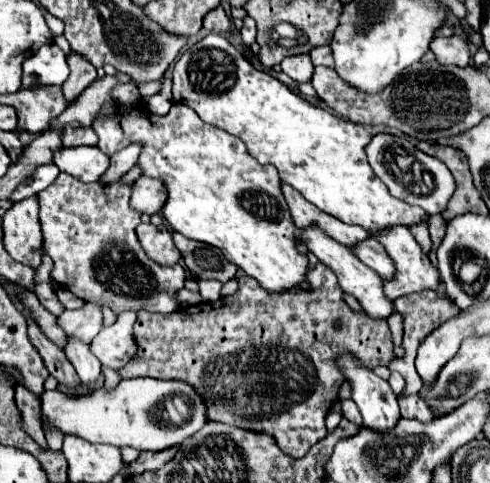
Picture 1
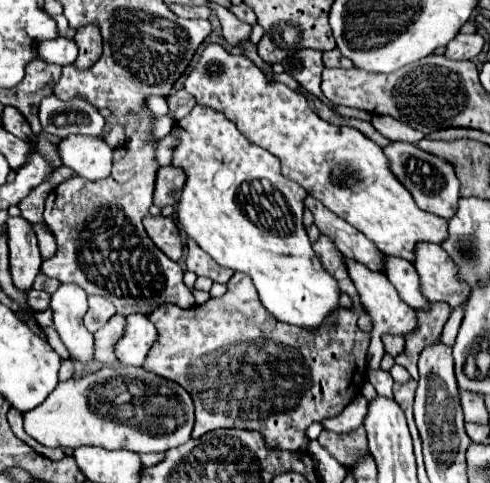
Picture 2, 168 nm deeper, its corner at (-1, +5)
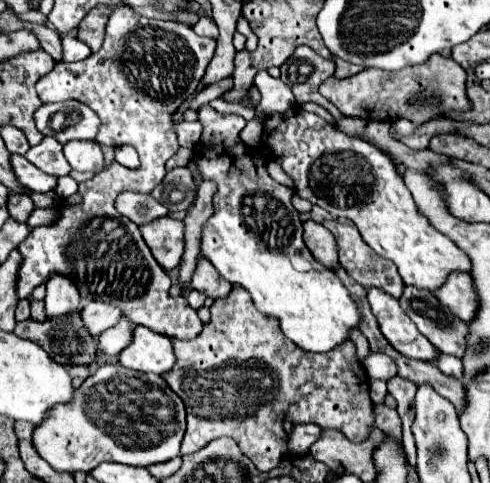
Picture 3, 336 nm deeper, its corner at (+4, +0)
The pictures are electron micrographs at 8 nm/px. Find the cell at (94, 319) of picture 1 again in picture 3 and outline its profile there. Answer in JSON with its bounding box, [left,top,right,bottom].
[82,301,122,337]

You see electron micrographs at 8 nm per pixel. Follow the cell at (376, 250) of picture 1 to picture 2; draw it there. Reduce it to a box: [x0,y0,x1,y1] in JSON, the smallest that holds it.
[385,256,429,310]

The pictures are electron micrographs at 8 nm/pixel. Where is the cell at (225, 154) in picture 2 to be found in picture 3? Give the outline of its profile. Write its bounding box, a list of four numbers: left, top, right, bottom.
[196,105,360,353]

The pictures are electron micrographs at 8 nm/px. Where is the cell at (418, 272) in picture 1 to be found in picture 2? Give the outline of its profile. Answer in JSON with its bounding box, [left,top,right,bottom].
[413,242,469,308]

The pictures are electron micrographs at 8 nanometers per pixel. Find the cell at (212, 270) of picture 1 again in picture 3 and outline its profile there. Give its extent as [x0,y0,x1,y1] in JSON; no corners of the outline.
[192,257,232,301]

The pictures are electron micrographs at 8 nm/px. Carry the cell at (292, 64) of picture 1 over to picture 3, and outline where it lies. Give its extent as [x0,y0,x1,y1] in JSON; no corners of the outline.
[280,45,342,119]

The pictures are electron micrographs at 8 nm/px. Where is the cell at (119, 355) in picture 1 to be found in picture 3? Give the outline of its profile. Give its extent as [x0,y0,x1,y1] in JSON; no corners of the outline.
[118,325,176,375]

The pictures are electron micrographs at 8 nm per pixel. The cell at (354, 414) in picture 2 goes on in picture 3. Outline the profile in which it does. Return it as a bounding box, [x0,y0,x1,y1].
[286,425,320,455]

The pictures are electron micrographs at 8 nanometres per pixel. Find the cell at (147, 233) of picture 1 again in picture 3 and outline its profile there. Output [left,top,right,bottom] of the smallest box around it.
[140,217,184,271]

